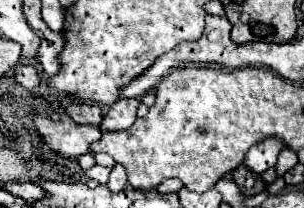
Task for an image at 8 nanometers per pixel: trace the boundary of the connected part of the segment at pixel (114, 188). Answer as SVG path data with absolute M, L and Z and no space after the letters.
M115 164L111 174L109 174L109 182L107 182L111 192L121 192L127 186L127 172L123 170L121 164Z

